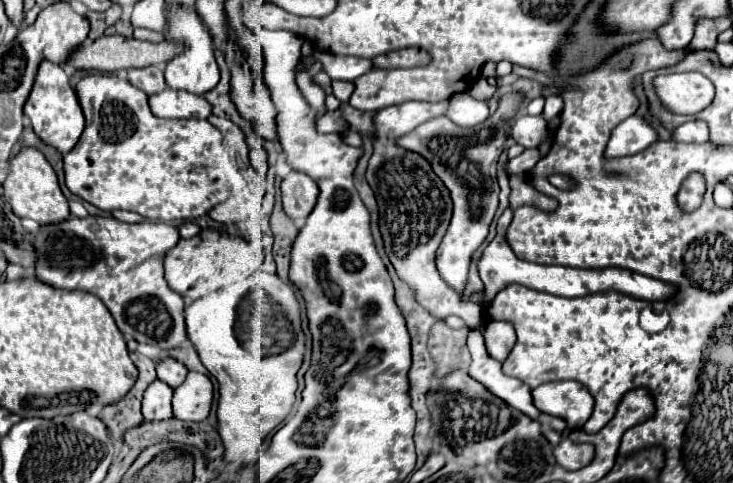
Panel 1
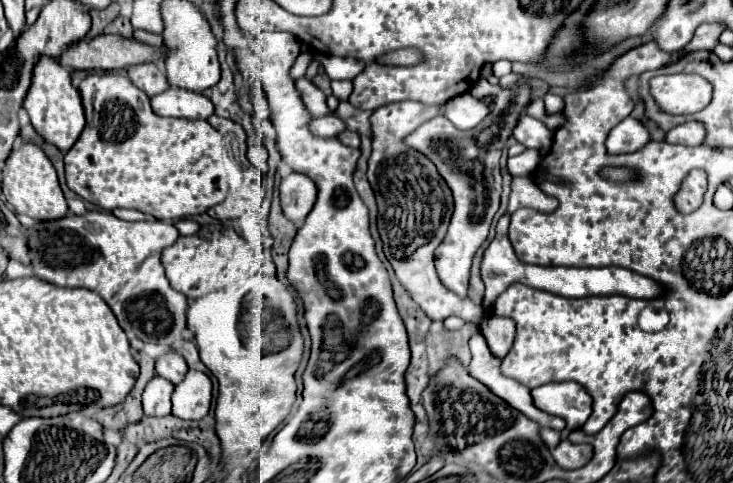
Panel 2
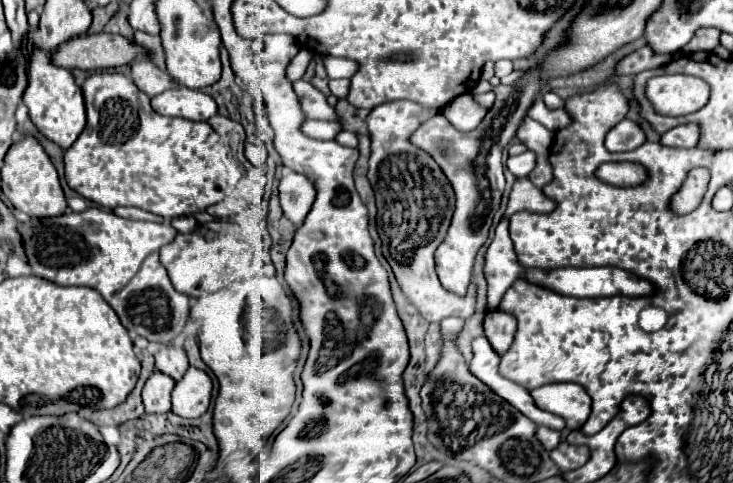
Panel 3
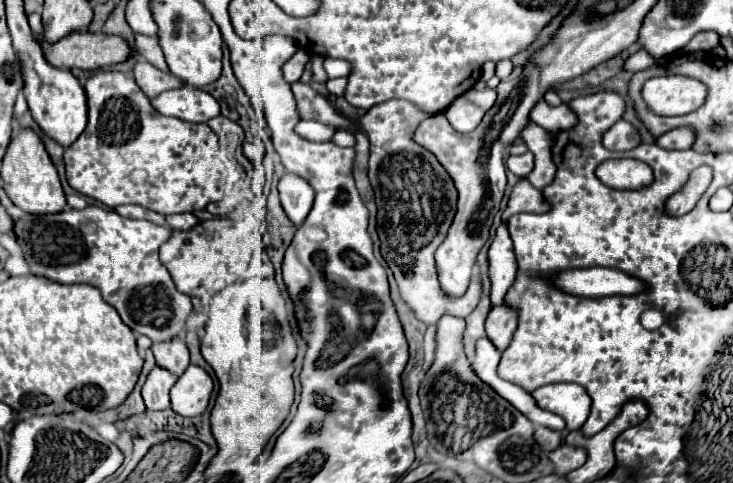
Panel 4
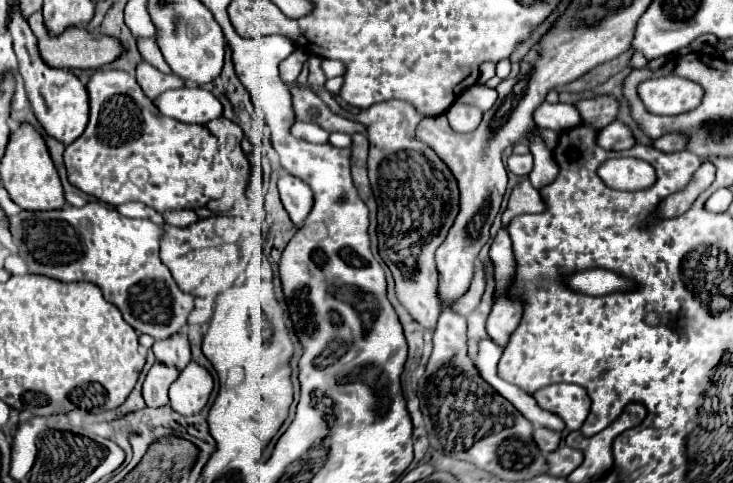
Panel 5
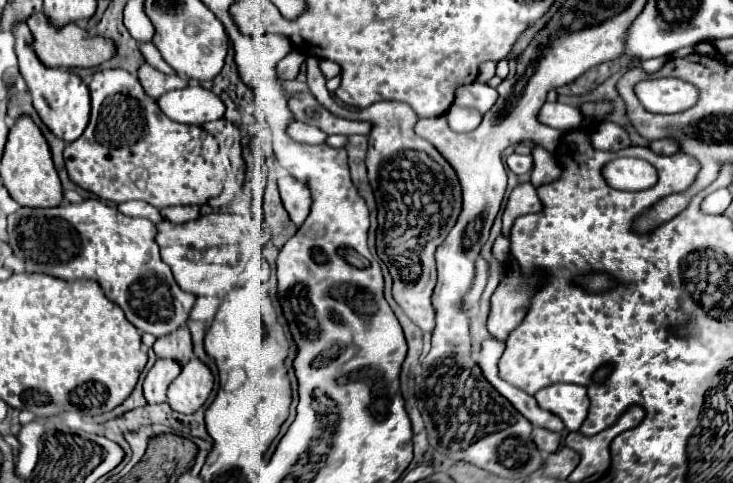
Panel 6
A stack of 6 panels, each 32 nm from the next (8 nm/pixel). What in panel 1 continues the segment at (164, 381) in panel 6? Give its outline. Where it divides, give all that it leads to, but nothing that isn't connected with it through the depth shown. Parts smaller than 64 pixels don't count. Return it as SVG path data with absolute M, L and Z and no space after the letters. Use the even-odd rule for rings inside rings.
M156 378L156 382L152 382L152 386L148 386L148 390L144 392L144 400L142 400L144 418L146 420L170 418L172 416L170 398L172 398L172 388L164 386L164 382Z

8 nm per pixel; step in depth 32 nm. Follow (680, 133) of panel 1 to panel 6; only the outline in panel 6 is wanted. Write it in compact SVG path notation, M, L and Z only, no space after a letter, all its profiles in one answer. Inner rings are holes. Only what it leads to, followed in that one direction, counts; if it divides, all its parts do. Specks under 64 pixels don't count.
M656 140L650 144L650 148L654 150L654 154L674 154L678 152L678 144L674 140Z

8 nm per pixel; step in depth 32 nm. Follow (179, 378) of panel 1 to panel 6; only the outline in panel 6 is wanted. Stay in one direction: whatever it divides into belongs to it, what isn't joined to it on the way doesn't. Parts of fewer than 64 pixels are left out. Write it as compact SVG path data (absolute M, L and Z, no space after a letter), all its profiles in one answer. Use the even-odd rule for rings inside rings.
M180 326L180 330L174 330L164 338L156 338L154 352L162 358L174 358L180 364L186 364L192 358L192 336L188 326Z

